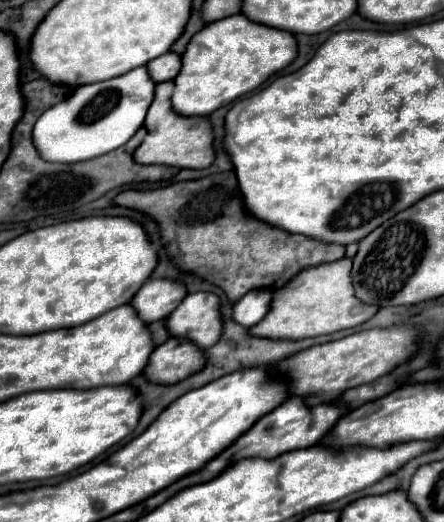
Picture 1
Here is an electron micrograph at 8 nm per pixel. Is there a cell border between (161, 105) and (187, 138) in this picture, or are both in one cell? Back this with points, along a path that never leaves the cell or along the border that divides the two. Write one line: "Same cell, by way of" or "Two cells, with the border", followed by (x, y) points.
Same cell, by way of (168, 132)

